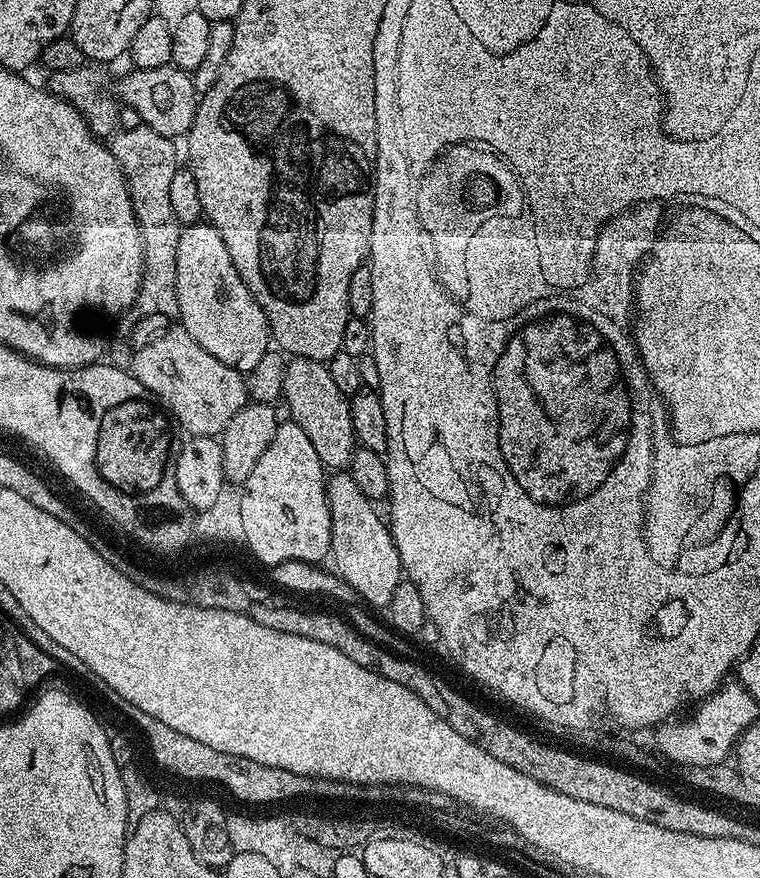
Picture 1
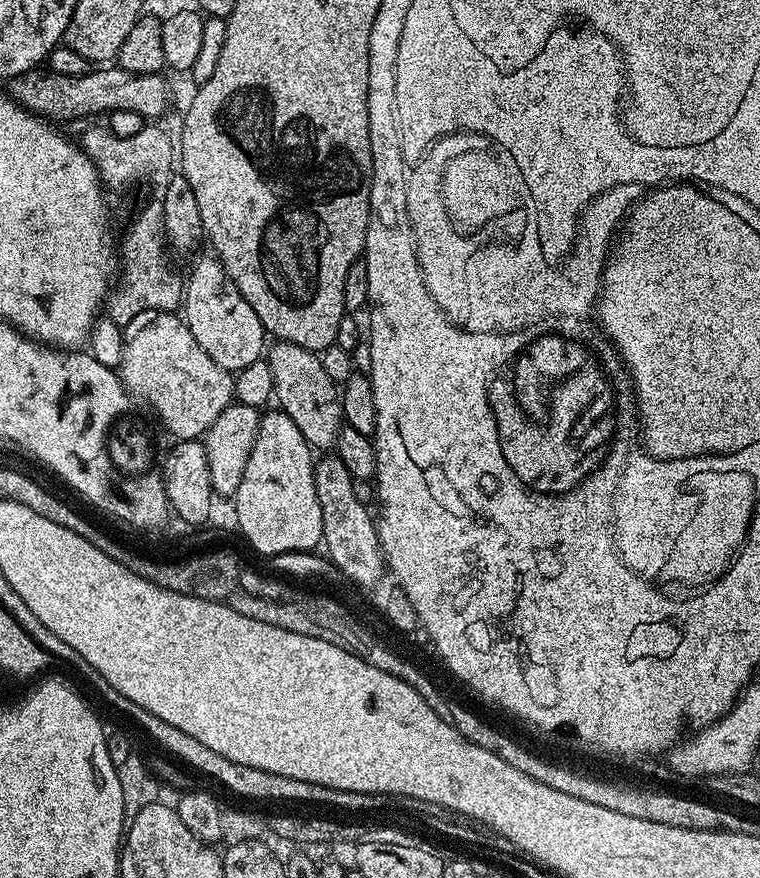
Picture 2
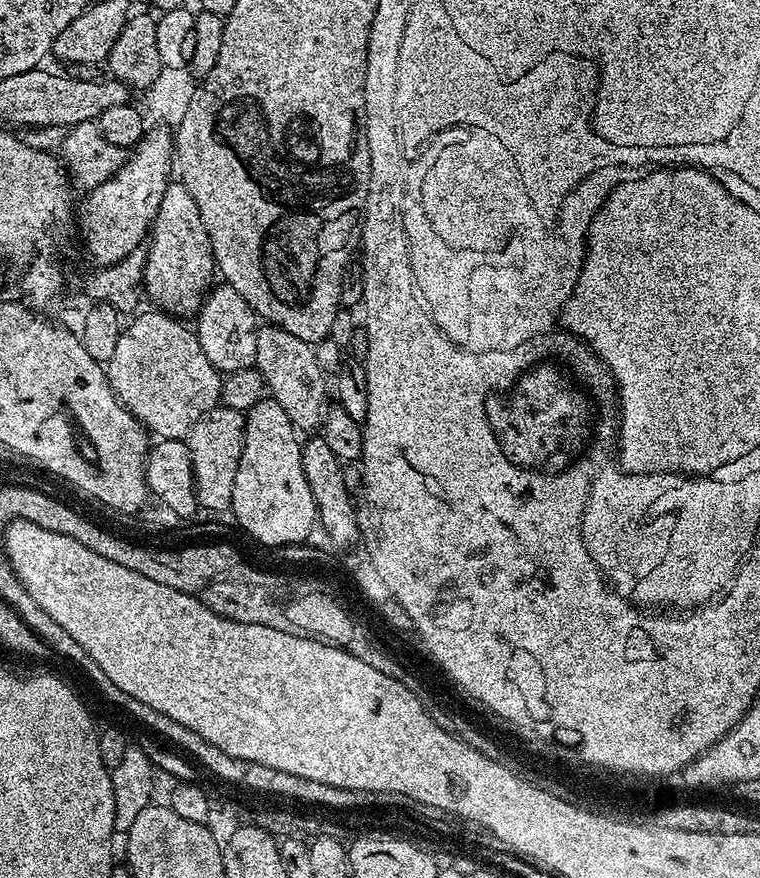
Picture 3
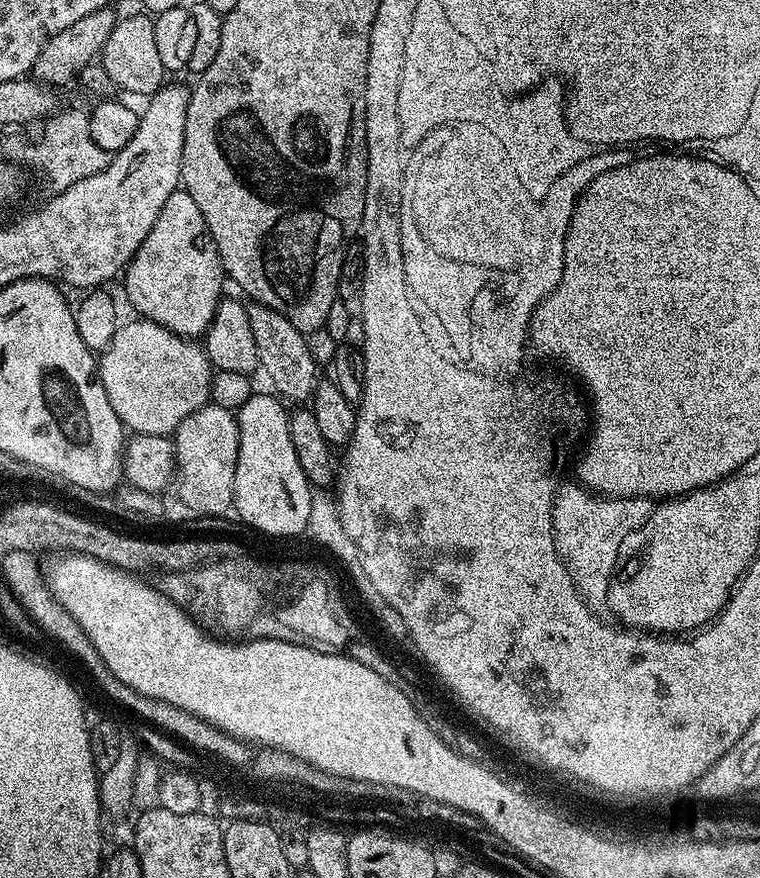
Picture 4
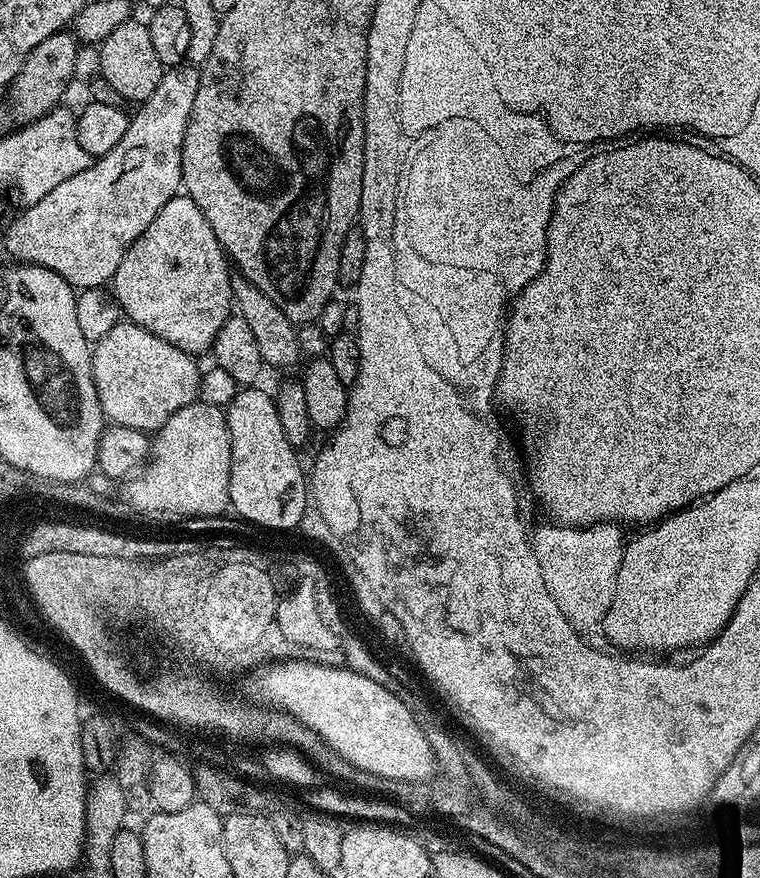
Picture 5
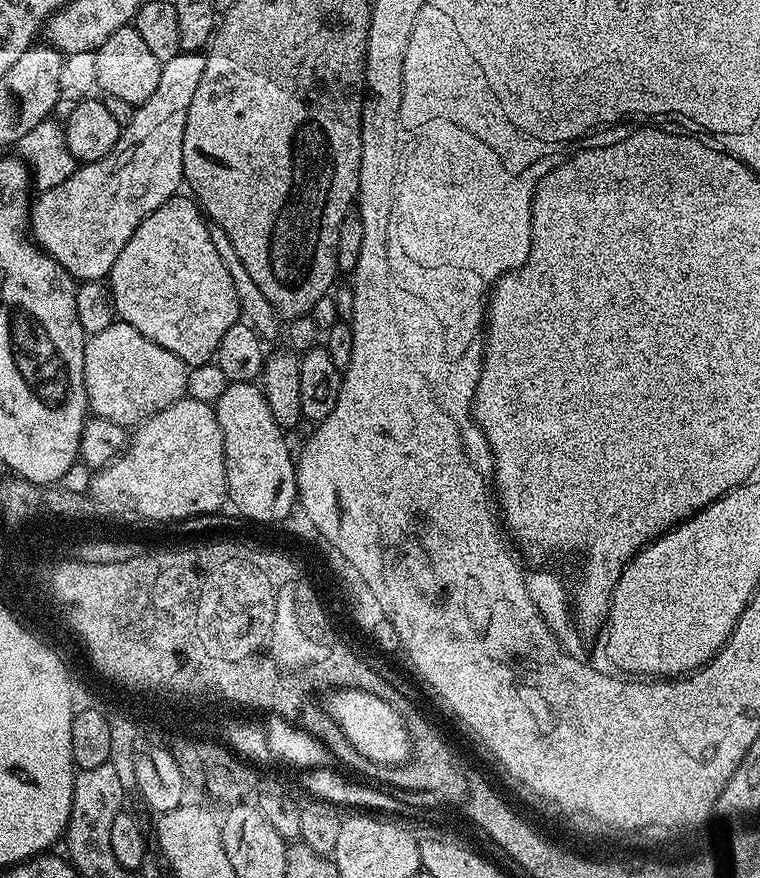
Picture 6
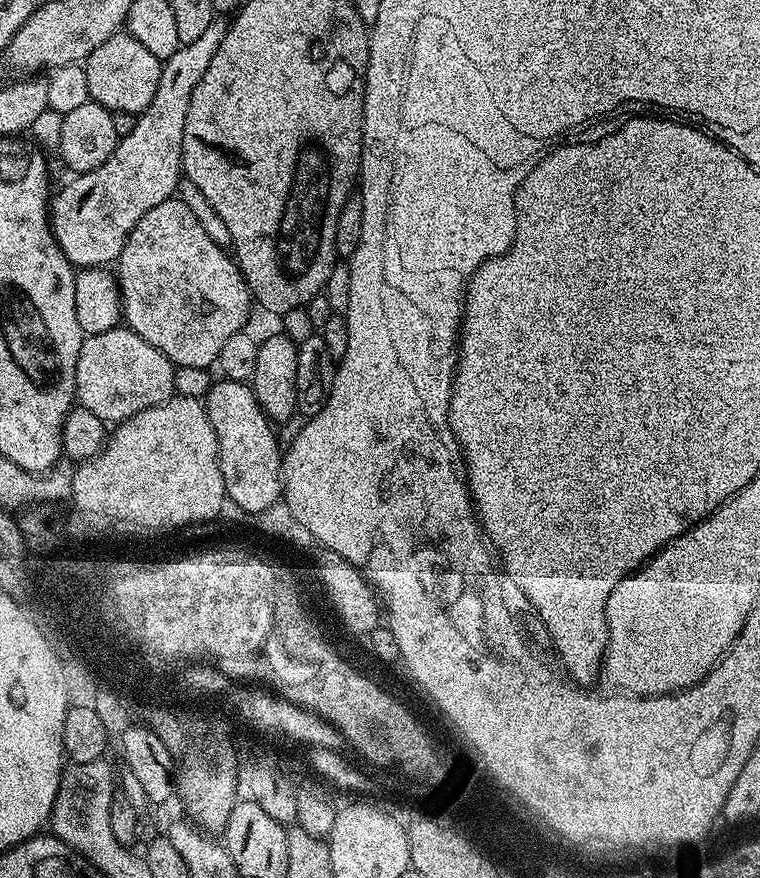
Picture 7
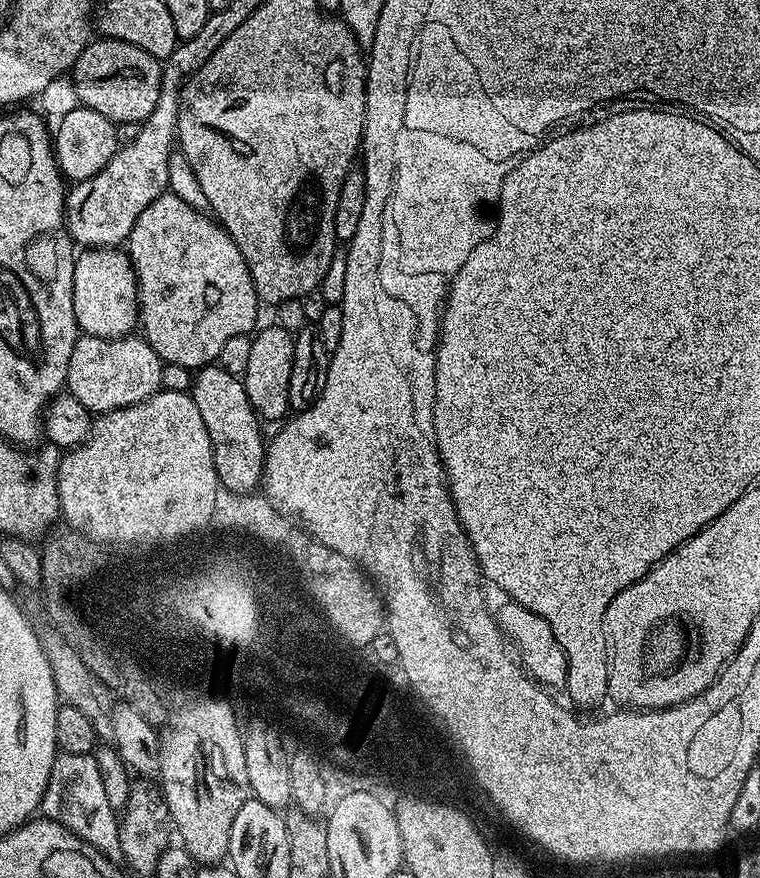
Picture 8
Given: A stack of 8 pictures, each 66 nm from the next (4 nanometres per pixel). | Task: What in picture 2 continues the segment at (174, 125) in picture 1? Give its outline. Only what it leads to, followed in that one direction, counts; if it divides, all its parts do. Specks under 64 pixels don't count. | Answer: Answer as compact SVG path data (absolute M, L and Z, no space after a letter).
M100 66L85 76L63 76L47 70L33 70L16 77L10 84L10 95L27 112L35 112L52 122L80 120L99 112L111 114L118 110L134 110L134 114L151 118L168 108L168 84L163 75L130 74L119 66Z

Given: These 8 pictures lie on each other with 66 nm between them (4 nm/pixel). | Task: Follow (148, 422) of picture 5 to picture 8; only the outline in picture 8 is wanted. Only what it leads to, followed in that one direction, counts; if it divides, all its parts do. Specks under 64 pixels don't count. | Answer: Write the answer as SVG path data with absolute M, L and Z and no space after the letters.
M133 334L118 338L94 338L81 335L74 346L74 354L70 354L66 388L74 398L78 398L78 402L82 402L82 406L86 406L88 412L103 414L149 400L154 393L161 391L163 369L164 364L160 355L149 346L147 340L139 335Z

